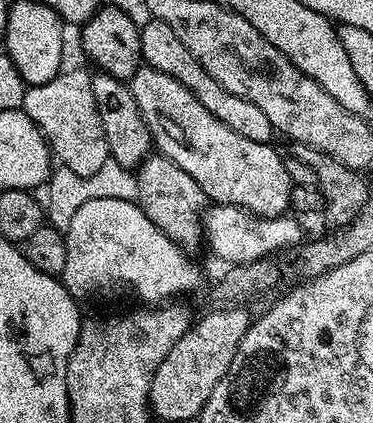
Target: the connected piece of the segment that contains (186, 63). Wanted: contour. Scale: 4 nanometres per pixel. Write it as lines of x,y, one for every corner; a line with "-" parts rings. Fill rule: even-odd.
153,18
151,22
143,25
140,29
139,45
144,66
159,69
159,73
167,73
167,77
175,77
175,81
179,81
179,85
191,89
191,93
195,93
195,98
214,117
219,117
219,121
223,121
223,125
235,129
235,133
239,133
251,141
267,144
274,142
275,132
270,119
258,107
251,105
251,101
243,101
243,97
235,97
235,93
223,89
223,85
219,85
219,81
215,81
215,77
211,77
211,73
207,73
207,69
203,69
203,65
199,65
199,61
195,61
195,57
191,57
191,52
184,47
183,41
179,41
179,37
175,37
171,25

